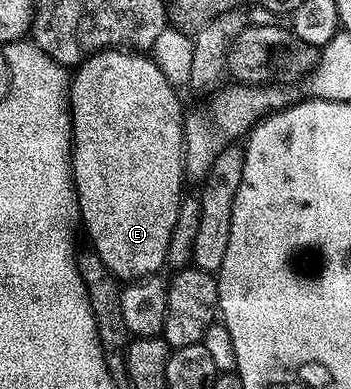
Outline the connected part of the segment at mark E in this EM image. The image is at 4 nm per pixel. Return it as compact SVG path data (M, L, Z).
M108 48L99 53L83 59L74 71L69 82L69 105L71 107L71 178L75 182L75 195L79 201L79 216L82 229L87 229L91 237L90 249L115 273L120 280L142 280L160 273L167 261L167 249L169 248L169 232L173 232L173 223L177 220L179 203L185 197L183 182L183 119L185 109L179 103L180 91L165 80L165 72L154 60L143 52L128 52L123 48Z

